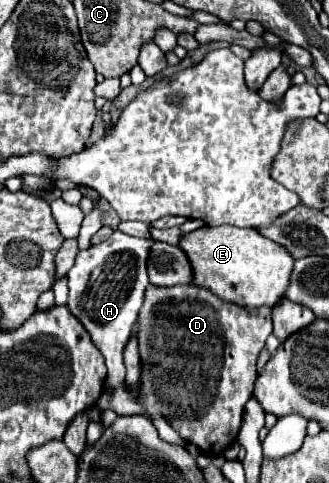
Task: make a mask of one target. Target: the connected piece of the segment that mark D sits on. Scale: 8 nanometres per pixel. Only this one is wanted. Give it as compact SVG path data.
M149 284L145 300L139 310L139 352L141 352L141 380L137 390L129 390L129 396L143 404L151 416L163 416L185 442L199 446L203 454L217 456L237 440L243 408L253 396L253 384L257 380L255 362L272 333L272 308L263 306L245 310L231 302L221 300L209 288L189 286L155 286Z

